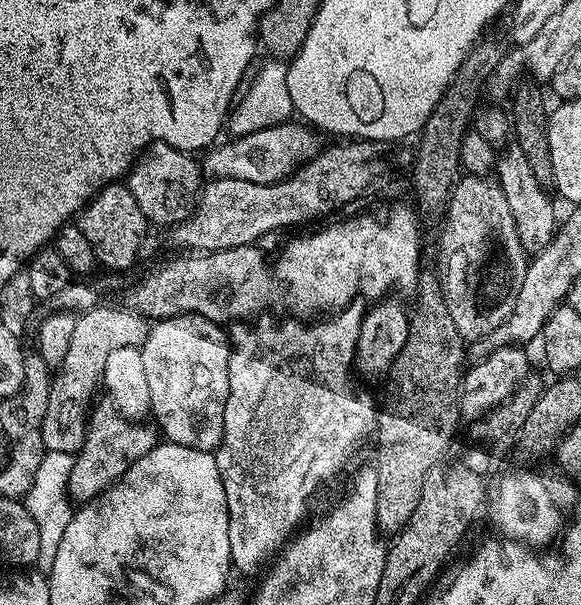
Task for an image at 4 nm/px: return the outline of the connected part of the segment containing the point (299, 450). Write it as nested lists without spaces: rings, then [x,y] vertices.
[[[358,306],[343,308],[337,314],[327,315],[319,324],[303,322],[298,318],[286,318],[283,324],[277,324],[274,320],[262,320],[257,322],[238,322],[229,329],[230,357],[228,358],[228,398],[224,406],[224,434],[220,446],[214,452],[216,466],[220,470],[220,482],[224,482],[224,494],[228,502],[228,546],[230,547],[230,563],[235,569],[242,572],[254,572],[266,559],[273,557],[287,543],[302,515],[306,512],[306,503],[314,496],[314,491],[325,480],[330,480],[342,468],[342,463],[354,452],[354,447],[373,433],[376,428],[376,400],[369,396],[362,388],[354,385],[355,367],[354,351],[356,350],[356,338],[360,338],[360,326],[362,325],[363,309]]]

